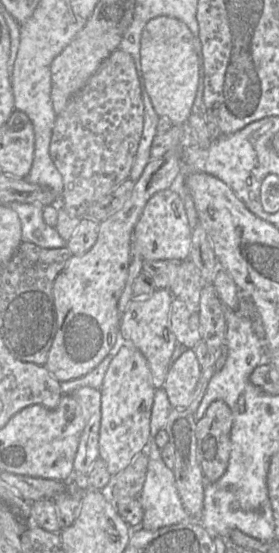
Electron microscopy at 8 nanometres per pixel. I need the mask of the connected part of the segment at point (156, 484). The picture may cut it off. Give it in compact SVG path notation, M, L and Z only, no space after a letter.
M155 439L148 440L144 452L148 455L148 467L143 488L137 497L144 511L141 528L157 530L178 523L199 522L184 509L177 491L173 470L169 469L162 460L161 449L157 446Z

